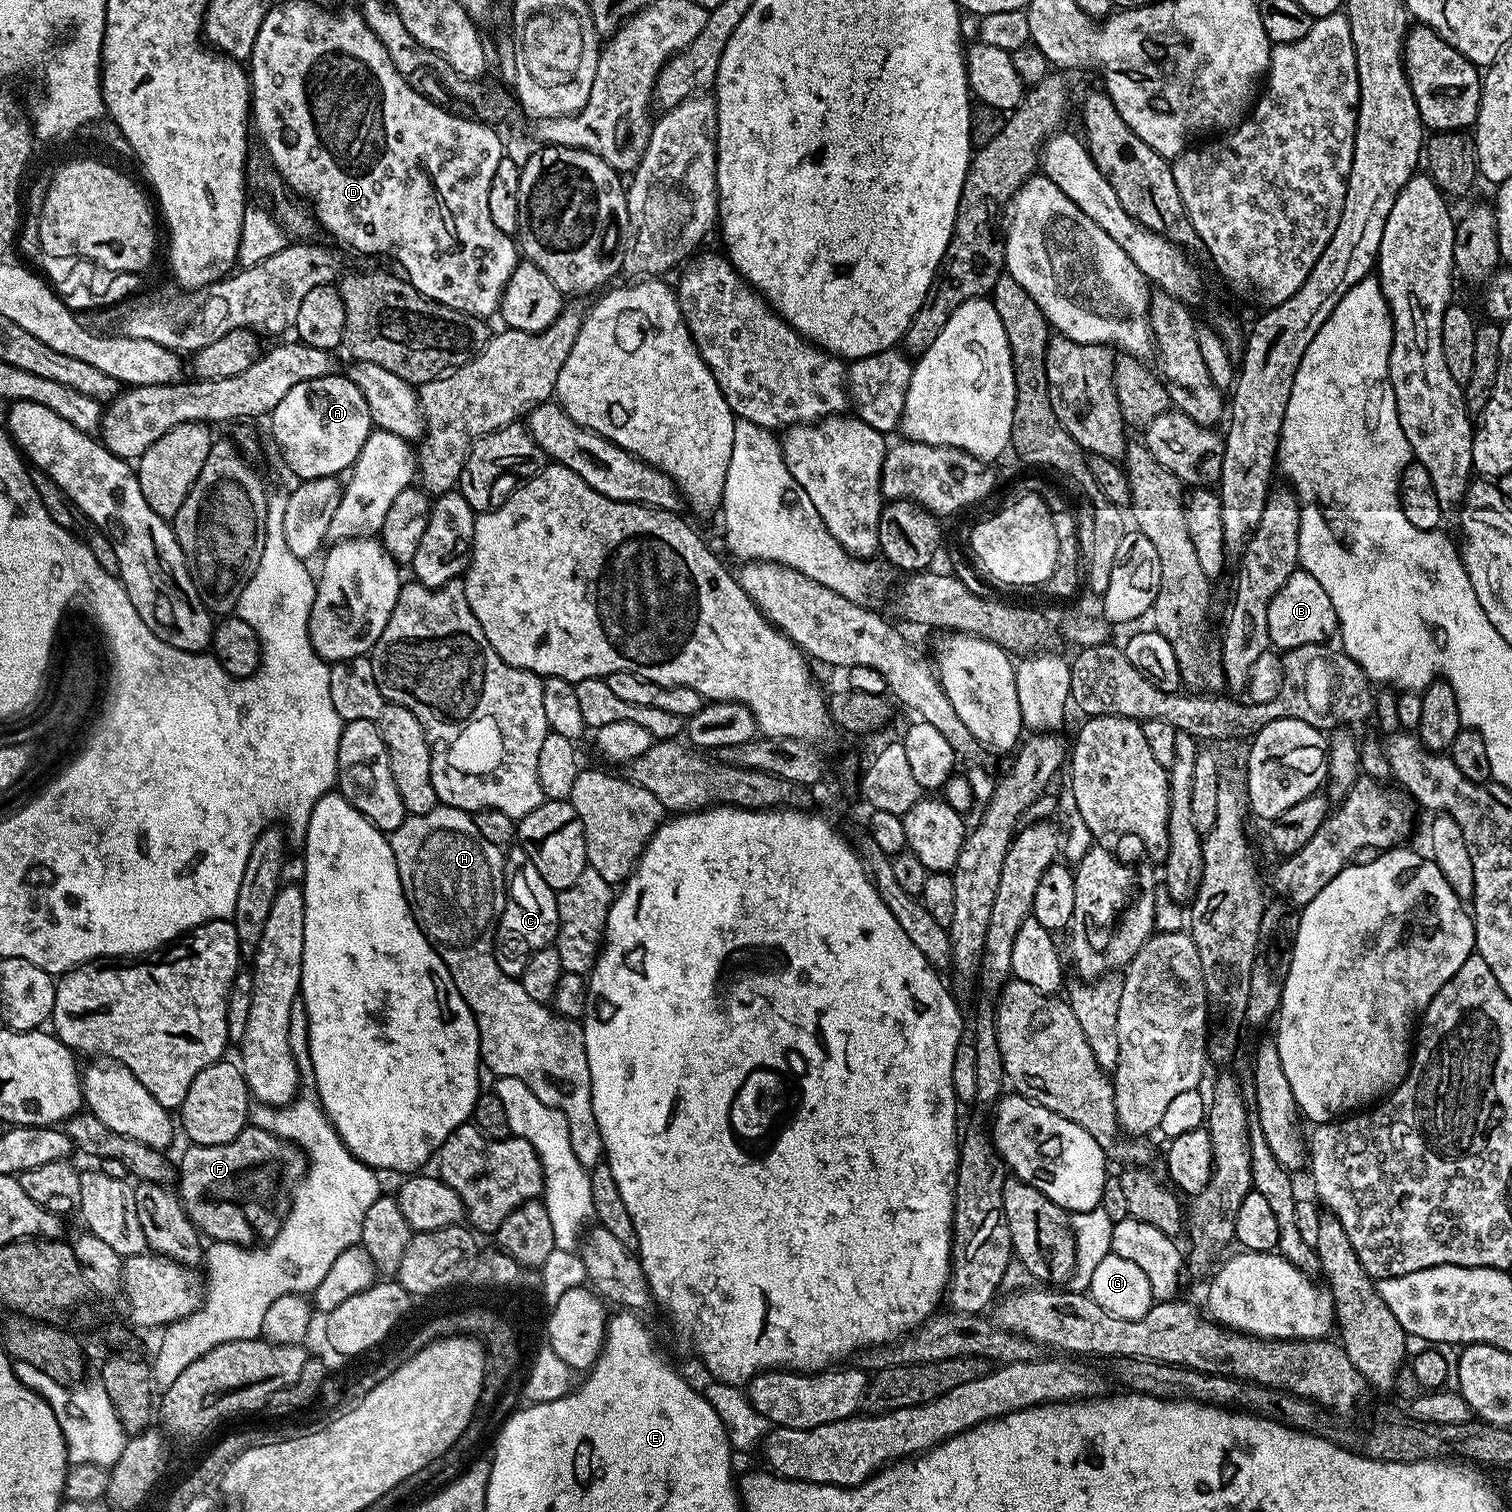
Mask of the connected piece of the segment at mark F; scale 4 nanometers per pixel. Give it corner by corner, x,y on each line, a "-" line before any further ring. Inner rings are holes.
255,1126
243,1128
230,1142
222,1146
192,1144
178,1159
178,1195
192,1225
209,1241
222,1244
252,1246
273,1240
288,1216
292,1193
304,1178
306,1156
294,1144
287,1143

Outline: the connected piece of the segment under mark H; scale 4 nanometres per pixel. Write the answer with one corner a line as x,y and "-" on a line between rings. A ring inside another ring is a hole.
443,806
430,810
430,814
405,815
402,826
390,833
390,843
394,850
394,862
398,866
398,878
402,882
412,917
418,922
422,934
426,934
434,946
438,958
442,958
446,970
450,970
450,978
454,978
458,994
462,994
466,1006
474,1014
483,1067
487,1071
489,1068
493,1077
509,1076
526,1082
538,1102
546,1102
546,1106
558,1109
566,1118
570,1147
575,1157
584,1168
591,1170
601,1163
604,1143
602,1134
598,1134
598,1122
594,1122
584,1025
566,1016
556,1015
548,1004
534,1002
534,998
522,990
519,979
504,973
496,961
496,926
508,900
505,849
494,846
494,842
486,842
486,838
478,834
473,813

